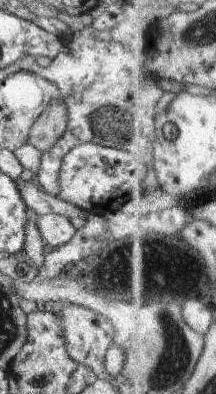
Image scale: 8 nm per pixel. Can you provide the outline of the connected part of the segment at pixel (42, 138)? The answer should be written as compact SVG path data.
M53 99L34 122L27 143L44 153L65 134L67 124L67 107L60 99Z

